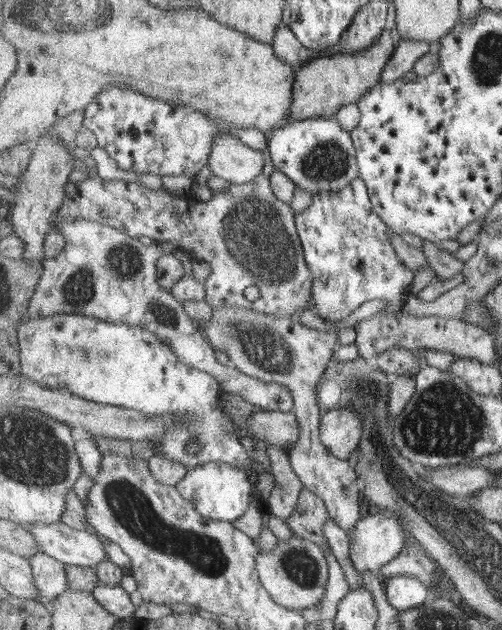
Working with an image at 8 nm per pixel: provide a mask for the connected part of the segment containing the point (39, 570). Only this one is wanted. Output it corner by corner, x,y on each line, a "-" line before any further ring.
38,552
38,556
30,556
29,559
34,569
36,587
41,593
36,603
51,608
56,598
69,590
67,564
44,552

